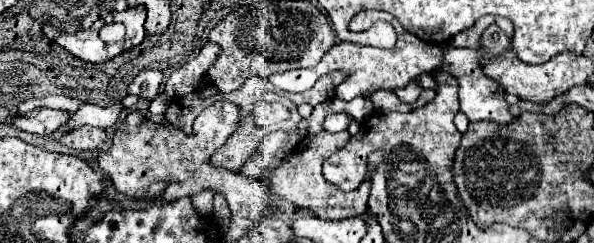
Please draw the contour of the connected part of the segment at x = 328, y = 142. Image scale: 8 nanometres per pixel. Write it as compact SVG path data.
M322 131L314 137L308 137L304 139L296 151L292 153L290 159L286 159L286 163L282 163L278 167L278 171L272 173L270 181L268 181L268 191L274 193L276 197L282 197L286 201L290 201L292 205L300 207L300 209L306 209L310 211L312 215L320 217L320 219L346 219L346 217L358 217L358 215L364 215L366 213L366 203L368 203L368 195L371 191L371 175L374 168L379 165L383 160L383 154L381 151L372 152L368 156L368 163L371 166L370 172L366 179L356 189L356 191L350 191L350 193L344 193L340 189L336 189L332 183L328 183L322 175L322 163L336 151L336 149L342 149L350 139L350 133L348 131L342 131L342 133L328 133L328 131Z

